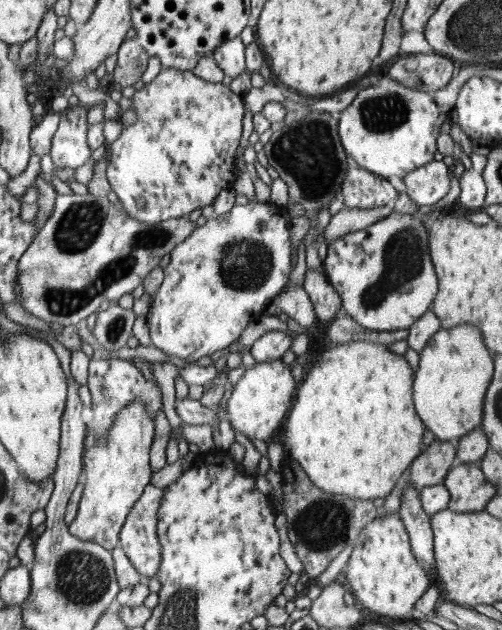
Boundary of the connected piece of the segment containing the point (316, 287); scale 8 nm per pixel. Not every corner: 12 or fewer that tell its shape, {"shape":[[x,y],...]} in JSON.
{"shape":[[308,269],[303,284],[318,320],[342,310],[325,273]]}

